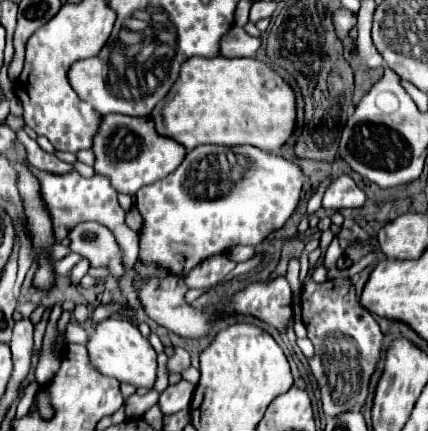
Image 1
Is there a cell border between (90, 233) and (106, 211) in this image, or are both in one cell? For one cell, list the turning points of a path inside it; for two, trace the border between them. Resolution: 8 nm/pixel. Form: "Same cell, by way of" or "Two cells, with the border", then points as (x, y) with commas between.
Two cells, with the border (68, 238), (73, 228), (83, 222), (98, 222), (106, 226), (115, 235), (115, 240), (117, 240), (117, 244), (122, 252), (122, 265), (126, 272)

